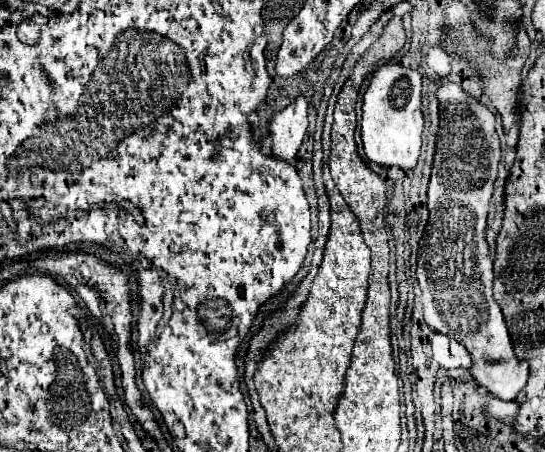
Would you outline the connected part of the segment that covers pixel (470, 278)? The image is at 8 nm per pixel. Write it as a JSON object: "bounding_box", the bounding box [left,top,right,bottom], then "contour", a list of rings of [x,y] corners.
{"bounding_box":[418,84,528,400],"contour":[[[448,84],[438,88],[440,100],[440,130],[436,142],[436,156],[428,186],[428,208],[430,218],[420,240],[418,252],[418,284],[422,288],[422,304],[424,304],[424,320],[436,330],[442,332],[460,344],[472,354],[472,376],[484,386],[490,394],[500,400],[512,400],[528,382],[528,362],[518,360],[514,354],[514,344],[510,340],[502,310],[498,302],[492,298],[492,258],[486,244],[486,218],[490,212],[490,200],[494,190],[494,180],[498,176],[500,164],[500,140],[494,130],[494,114],[476,102],[472,96],[464,94],[464,90],[456,84]]]}

